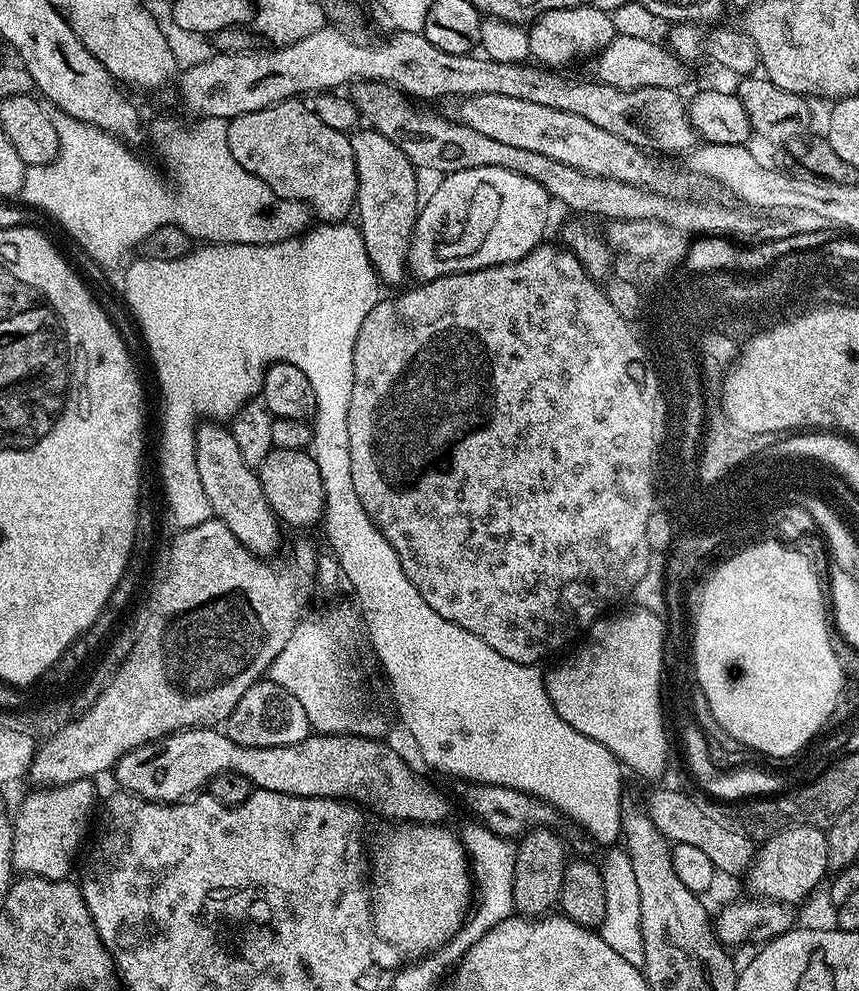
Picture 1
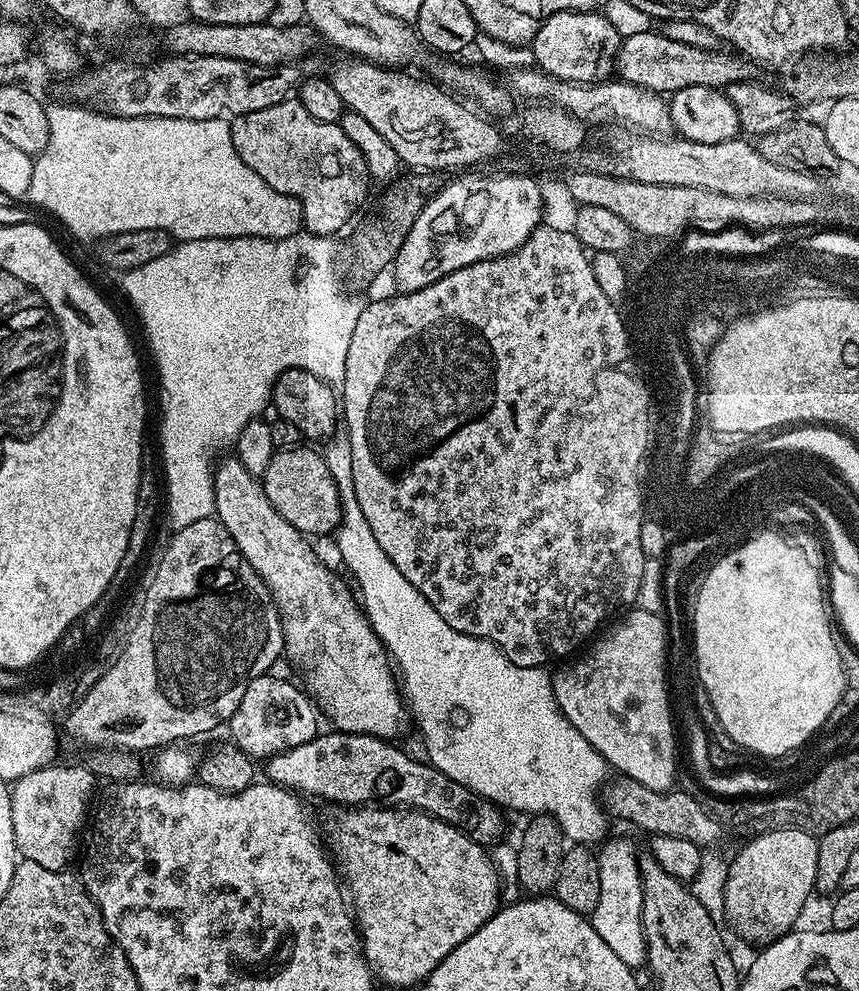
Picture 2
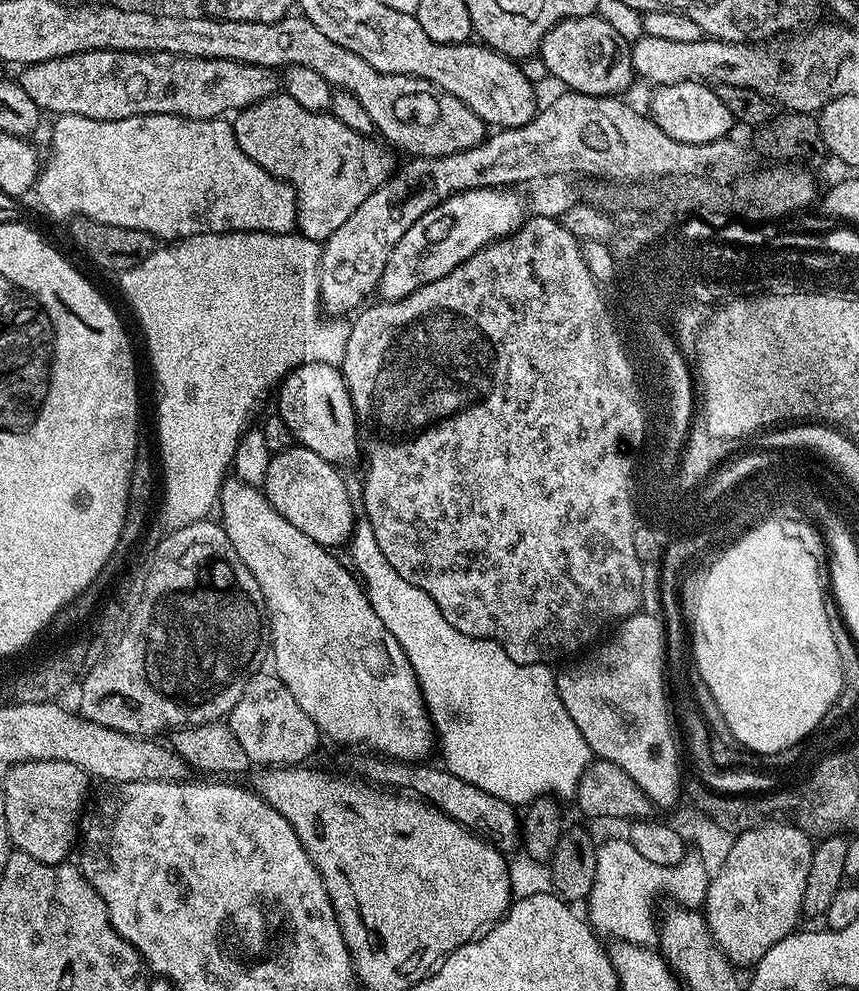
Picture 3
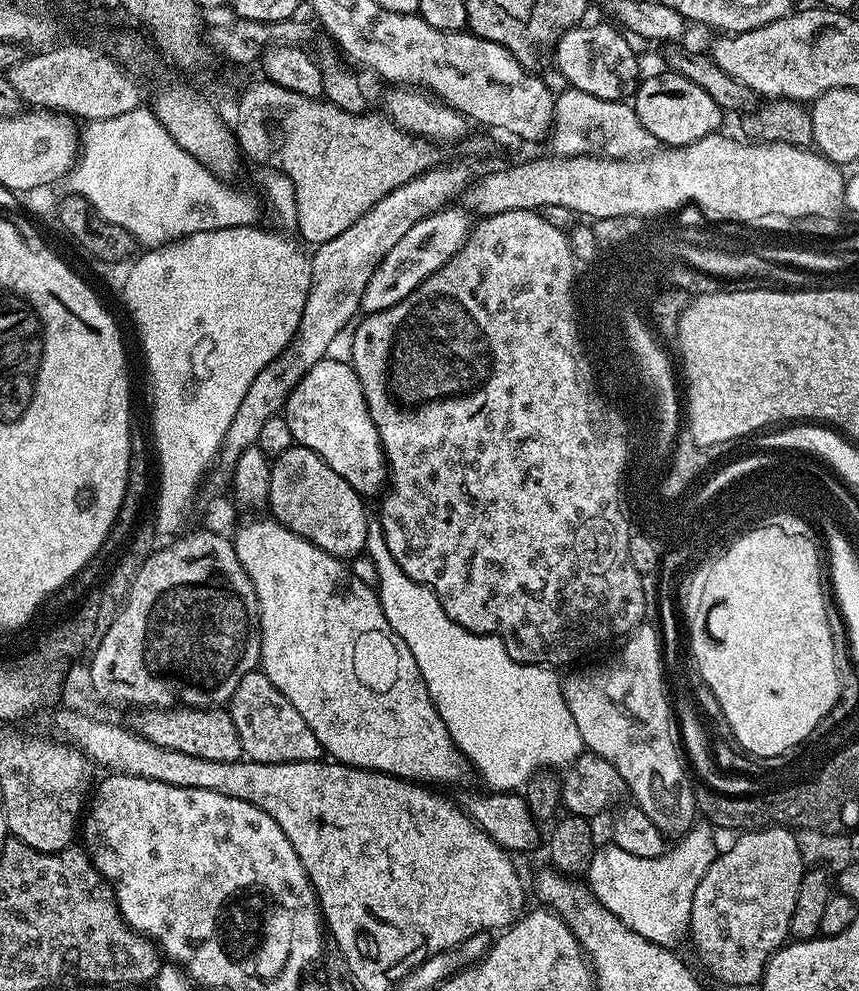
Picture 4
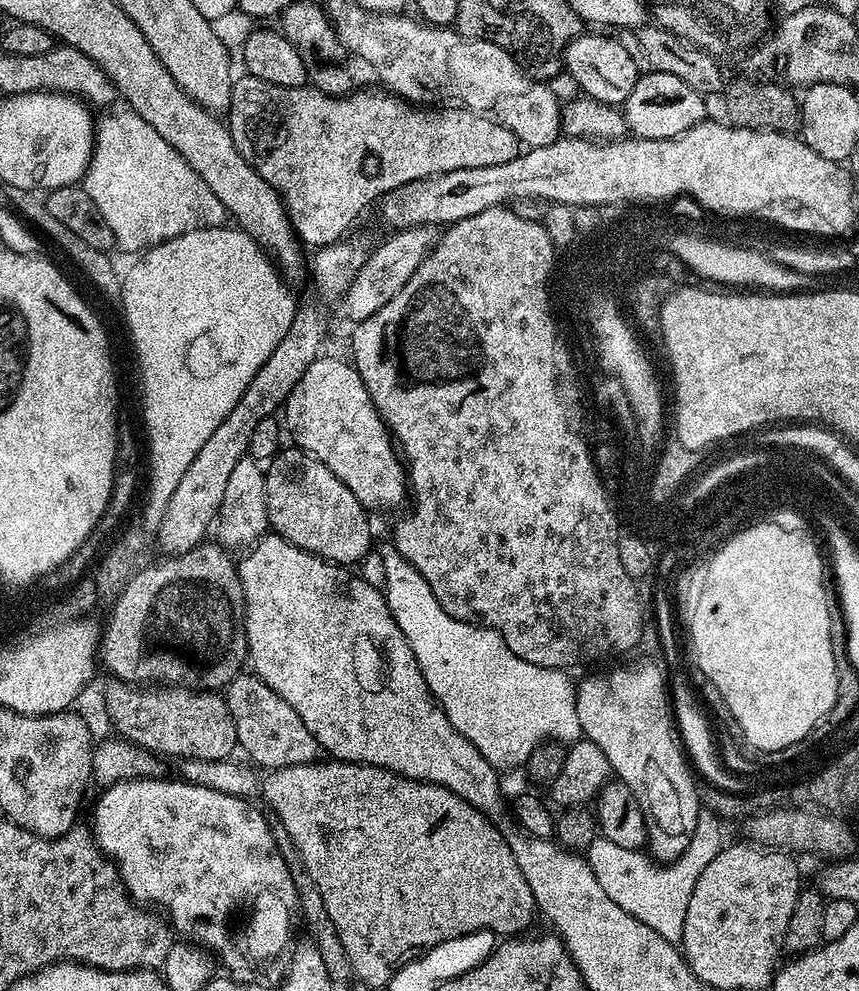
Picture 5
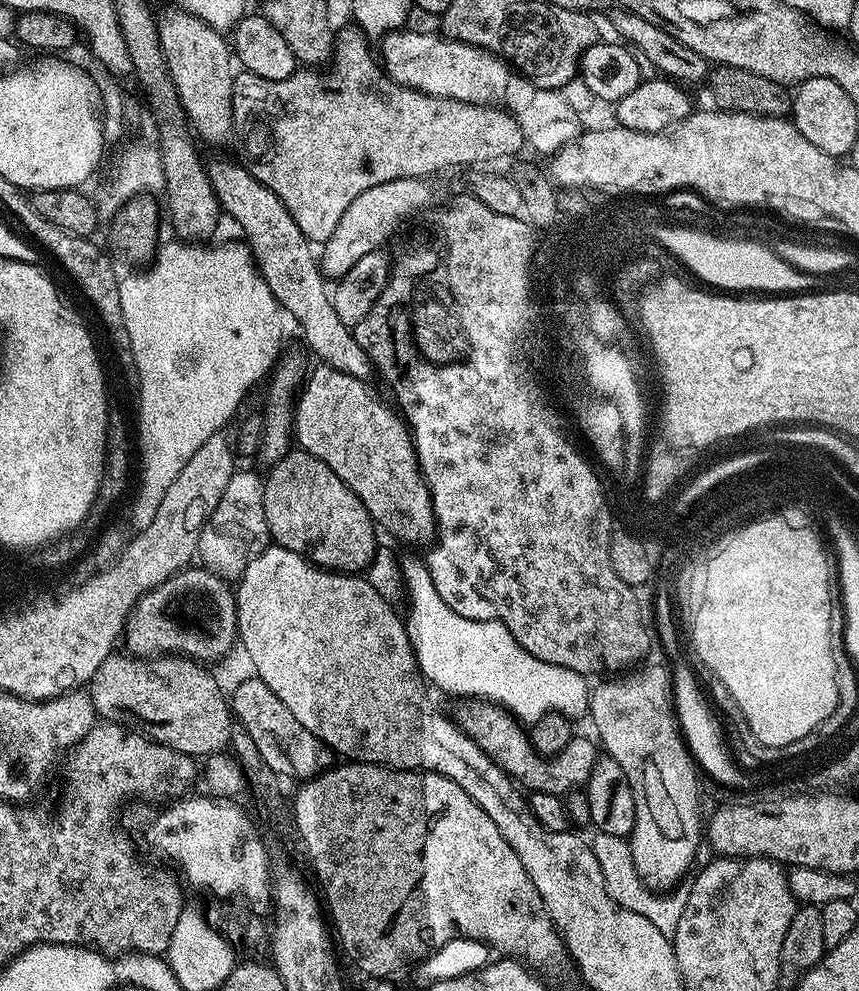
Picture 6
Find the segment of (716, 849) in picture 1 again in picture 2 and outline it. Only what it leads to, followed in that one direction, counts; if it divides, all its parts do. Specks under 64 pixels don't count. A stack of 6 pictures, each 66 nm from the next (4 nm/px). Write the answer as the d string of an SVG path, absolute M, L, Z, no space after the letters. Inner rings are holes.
M616 774L605 783L598 799L609 817L616 819L617 816L652 836L686 838L701 846L716 846L722 835L720 824L706 811L703 803L679 790L650 790L650 786L642 786L642 782L634 778Z

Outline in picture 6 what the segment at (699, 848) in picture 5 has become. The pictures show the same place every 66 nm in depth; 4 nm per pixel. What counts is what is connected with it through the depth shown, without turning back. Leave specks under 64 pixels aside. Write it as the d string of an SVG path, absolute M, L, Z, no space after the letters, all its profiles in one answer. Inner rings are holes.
M597 831L593 833L593 837L591 837L589 844L598 861L598 866L602 869L607 893L620 906L633 910L634 913L642 914L643 917L650 919L654 926L662 931L662 934L672 937L677 932L679 919L682 918L682 911L685 909L688 897L687 889L680 886L663 894L653 892L645 886L644 880L638 874L637 867L634 866L632 851L629 849L628 840L625 837L602 834Z

